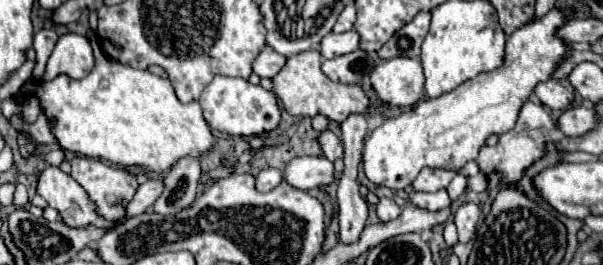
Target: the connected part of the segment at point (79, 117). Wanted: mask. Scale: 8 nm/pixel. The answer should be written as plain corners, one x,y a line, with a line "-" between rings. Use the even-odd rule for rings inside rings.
89,29
86,36
93,49
95,64
94,69
84,79
74,81
74,79
62,75
48,83
28,81
22,87
22,93
18,93
18,101
24,101
28,95
38,95
40,105
46,111
46,117
58,119
58,125
52,129
52,133
58,139
62,149
76,153
76,155
84,155
84,157
104,159
104,161
110,161
110,163
122,165
122,167
140,165
152,173
166,173
182,157
188,157
188,155
202,157
204,153
208,153
214,147
216,137
214,137
208,121
204,119
204,113
202,113
202,107
198,101
182,103
176,97
174,87
168,79
156,77
150,71
132,69
132,67
110,61
104,55
97,35

